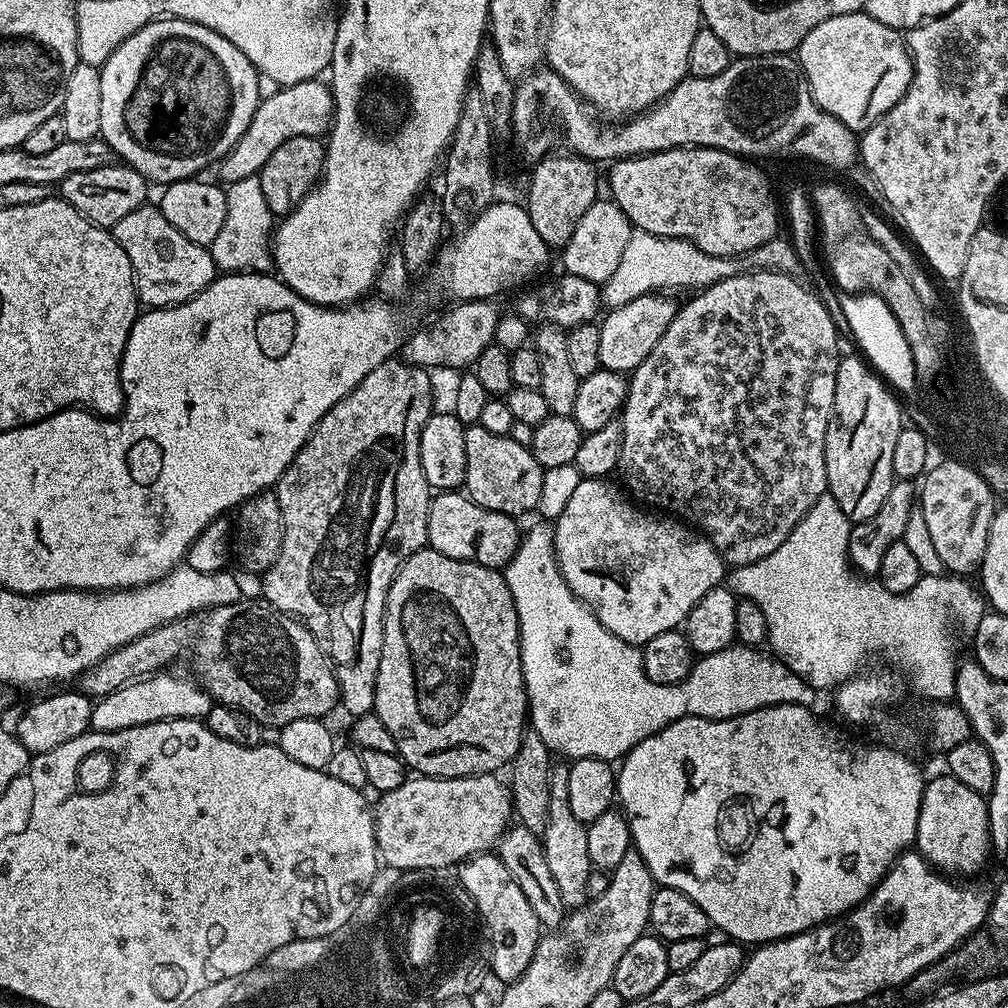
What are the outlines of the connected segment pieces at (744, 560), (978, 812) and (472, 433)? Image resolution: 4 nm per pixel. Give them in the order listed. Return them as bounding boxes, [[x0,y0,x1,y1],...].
[[618,270,842,565],[915,774,993,878],[463,424,546,517]]

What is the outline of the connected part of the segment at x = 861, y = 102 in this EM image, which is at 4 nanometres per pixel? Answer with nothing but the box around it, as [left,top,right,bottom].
[798,10,912,134]

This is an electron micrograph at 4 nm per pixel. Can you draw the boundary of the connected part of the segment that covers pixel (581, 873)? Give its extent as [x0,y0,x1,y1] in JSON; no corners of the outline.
[542,763,594,910]

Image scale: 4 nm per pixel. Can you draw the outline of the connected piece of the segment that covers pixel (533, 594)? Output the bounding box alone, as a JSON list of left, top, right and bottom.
[502,522,817,762]

